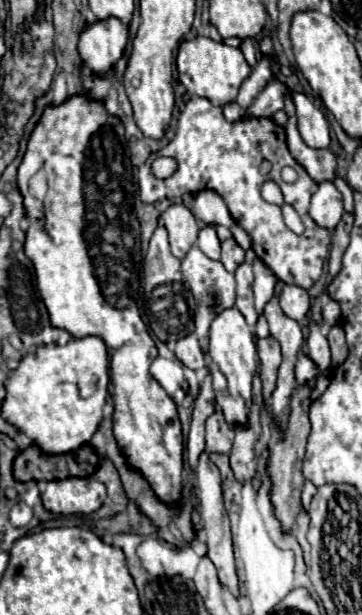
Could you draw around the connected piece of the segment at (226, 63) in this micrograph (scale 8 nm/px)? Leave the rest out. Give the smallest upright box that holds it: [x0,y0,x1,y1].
[176,36,252,106]

